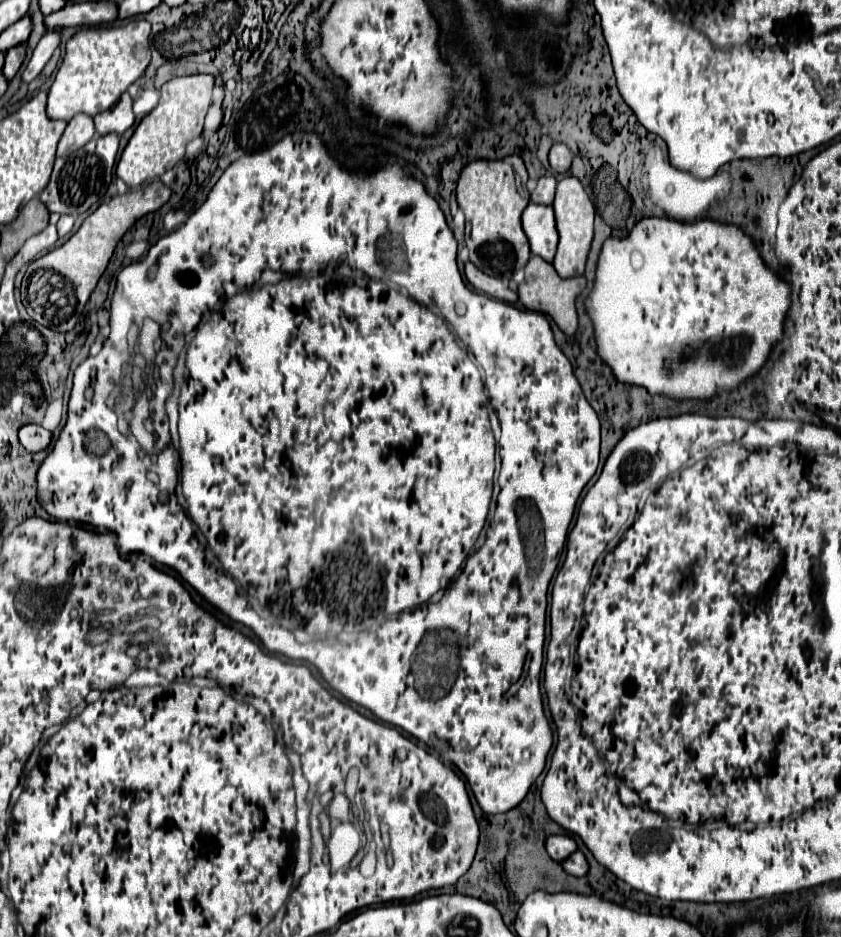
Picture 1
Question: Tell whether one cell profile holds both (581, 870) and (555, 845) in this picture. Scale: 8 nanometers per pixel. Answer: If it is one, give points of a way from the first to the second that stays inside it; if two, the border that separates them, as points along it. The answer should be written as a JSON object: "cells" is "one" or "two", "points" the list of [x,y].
{"cells":"two","points":[[562,863],[565,860],[567,860],[567,858],[571,856],[573,852],[576,852],[578,850]]}

